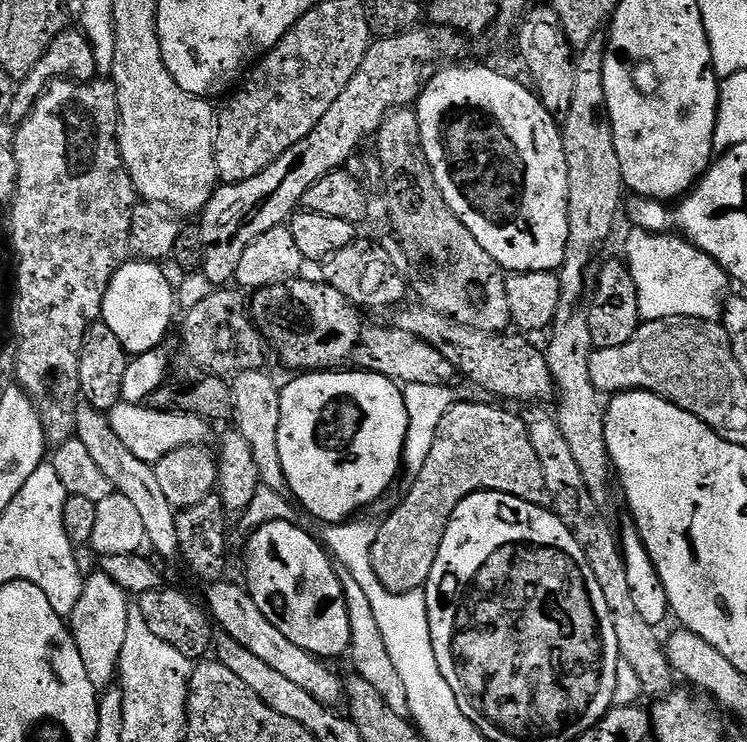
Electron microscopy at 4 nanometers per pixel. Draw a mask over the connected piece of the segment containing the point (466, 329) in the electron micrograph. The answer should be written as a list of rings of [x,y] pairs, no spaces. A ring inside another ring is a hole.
[[[412,302],[409,308],[401,307],[394,320],[395,327],[400,328],[403,332],[409,332],[416,336],[422,342],[434,346],[434,350],[438,350],[438,354],[442,354],[442,358],[450,361],[450,366],[456,368],[457,373],[461,377],[464,376],[472,383],[477,384],[484,392],[489,392],[489,397],[504,400],[536,400],[532,402],[548,402],[544,400],[553,399],[556,396],[556,383],[550,374],[550,366],[548,365],[547,355],[543,351],[540,352],[531,344],[531,339],[525,338],[523,335],[508,336],[509,334],[501,334],[498,332],[483,332],[482,330],[474,330],[470,326],[462,326],[462,322],[446,318],[442,314],[438,314],[434,310],[424,307],[419,302]]]

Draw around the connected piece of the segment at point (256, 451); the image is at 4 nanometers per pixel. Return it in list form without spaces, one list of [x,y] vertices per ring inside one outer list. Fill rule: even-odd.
[[[244,370],[231,381],[232,385],[232,414],[236,420],[235,431],[246,438],[250,450],[254,454],[254,466],[258,466],[260,483],[265,489],[273,488],[276,492],[284,492],[284,471],[282,457],[278,454],[278,422],[282,418],[282,402],[280,388],[264,370]]]

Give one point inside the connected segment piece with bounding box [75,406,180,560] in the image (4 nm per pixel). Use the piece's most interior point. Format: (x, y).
(138, 481)

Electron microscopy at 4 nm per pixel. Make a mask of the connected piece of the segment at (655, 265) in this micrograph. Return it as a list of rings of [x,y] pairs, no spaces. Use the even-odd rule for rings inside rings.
[[[640,226],[629,234],[624,252],[634,278],[634,286],[638,290],[641,321],[675,316],[719,321],[723,317],[730,277],[719,262],[688,243],[683,236],[650,232],[647,227]]]

